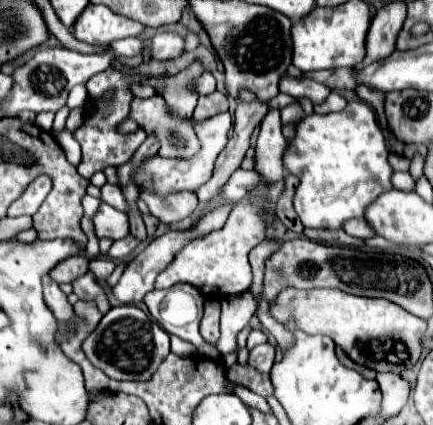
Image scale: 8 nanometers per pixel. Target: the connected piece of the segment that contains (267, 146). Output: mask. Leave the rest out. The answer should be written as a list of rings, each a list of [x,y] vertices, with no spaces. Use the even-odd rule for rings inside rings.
[[[271,109],[263,121],[261,121],[261,133],[255,145],[255,171],[259,177],[267,177],[267,181],[279,181],[279,177],[285,175],[283,171],[283,151],[287,147],[287,141],[281,133],[281,119],[279,111]]]

